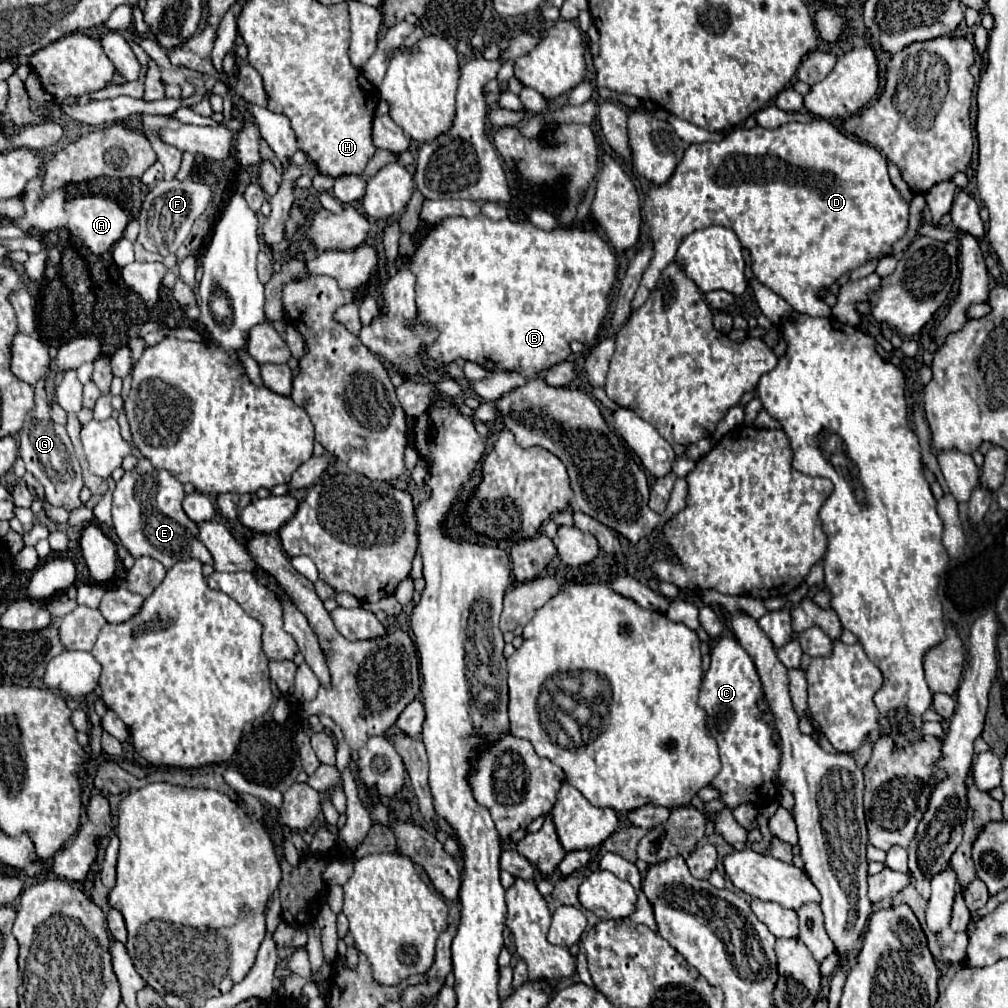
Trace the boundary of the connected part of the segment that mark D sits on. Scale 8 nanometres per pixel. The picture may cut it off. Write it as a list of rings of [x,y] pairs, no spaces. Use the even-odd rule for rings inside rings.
[[[814,119],[812,123],[788,123],[788,125],[782,125],[778,129],[762,129],[762,127],[754,127],[754,129],[735,128],[732,133],[728,133],[720,143],[700,143],[700,145],[690,145],[680,161],[680,165],[676,167],[674,175],[670,177],[670,181],[666,185],[658,185],[658,187],[652,187],[648,193],[646,193],[646,199],[644,199],[644,209],[646,209],[646,221],[648,225],[652,227],[650,229],[650,239],[654,241],[654,249],[656,249],[656,255],[650,263],[650,267],[646,269],[642,281],[640,281],[640,287],[632,299],[632,311],[640,309],[644,305],[644,301],[648,299],[650,291],[654,289],[658,277],[660,277],[660,271],[670,263],[674,261],[676,257],[676,249],[678,245],[682,243],[684,237],[688,237],[692,231],[696,229],[704,229],[704,227],[710,227],[710,225],[722,225],[722,227],[728,227],[732,229],[740,243],[750,249],[750,257],[752,257],[752,269],[754,269],[754,275],[768,287],[772,289],[776,295],[780,295],[784,301],[788,301],[796,311],[800,313],[806,313],[810,315],[810,293],[818,293],[818,289],[824,289],[824,287],[830,287],[838,277],[842,277],[844,273],[848,271],[854,271],[856,267],[864,265],[868,259],[876,257],[876,255],[882,255],[882,253],[888,253],[892,243],[896,243],[898,239],[904,237],[906,229],[908,229],[908,203],[900,197],[900,193],[894,189],[894,185],[890,183],[890,177],[888,177],[888,171],[886,171],[886,159],[882,159],[880,151],[876,151],[874,147],[866,145],[866,143],[860,143],[858,139],[850,139],[846,135],[842,135],[832,123],[824,121],[824,119]],[[764,167],[774,167],[774,175],[772,173],[766,173]]]

